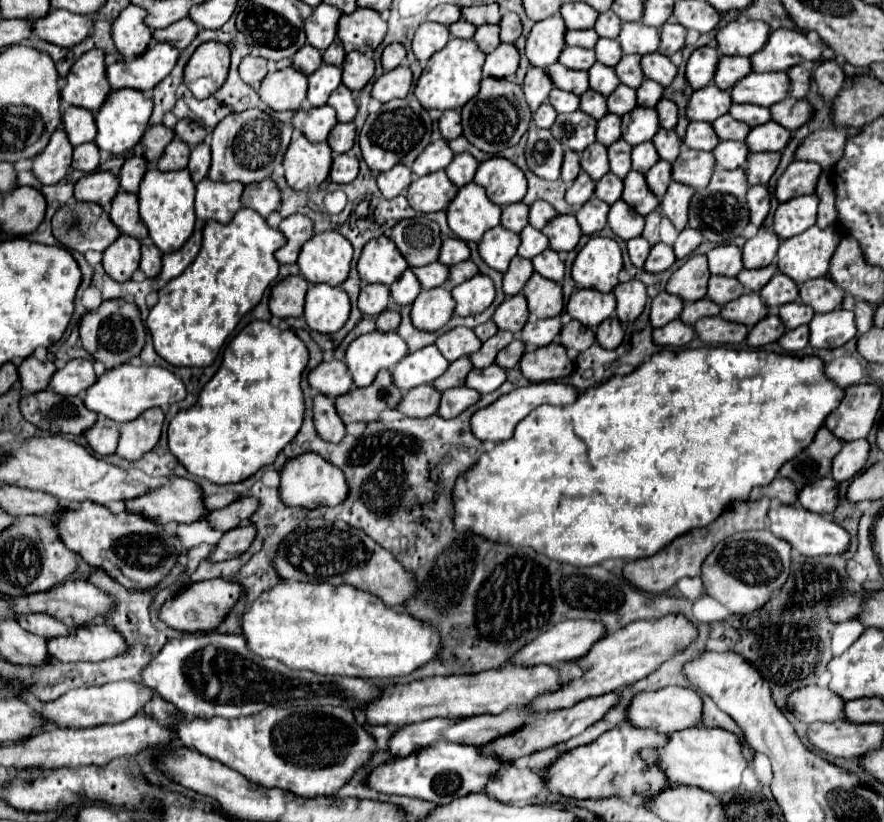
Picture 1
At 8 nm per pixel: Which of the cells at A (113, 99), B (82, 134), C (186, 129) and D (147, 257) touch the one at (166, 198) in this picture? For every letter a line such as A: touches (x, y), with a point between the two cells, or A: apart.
A: apart
B: apart
C: apart
D: touches (155, 245)

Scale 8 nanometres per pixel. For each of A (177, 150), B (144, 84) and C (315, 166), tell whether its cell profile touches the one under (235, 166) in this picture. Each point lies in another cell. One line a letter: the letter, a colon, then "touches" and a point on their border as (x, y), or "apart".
A: apart
B: apart
C: touches (284, 151)

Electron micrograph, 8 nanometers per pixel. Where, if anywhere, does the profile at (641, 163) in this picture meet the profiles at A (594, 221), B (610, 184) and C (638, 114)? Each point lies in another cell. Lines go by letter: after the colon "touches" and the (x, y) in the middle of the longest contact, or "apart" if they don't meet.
A: apart
B: apart
C: touches (641, 142)

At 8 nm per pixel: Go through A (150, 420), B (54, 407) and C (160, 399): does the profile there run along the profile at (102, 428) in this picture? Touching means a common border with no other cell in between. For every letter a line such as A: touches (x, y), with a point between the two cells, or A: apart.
A: touches (117, 438)
B: touches (91, 426)
C: touches (109, 419)

